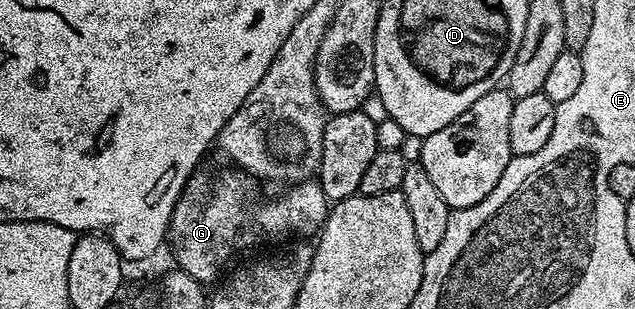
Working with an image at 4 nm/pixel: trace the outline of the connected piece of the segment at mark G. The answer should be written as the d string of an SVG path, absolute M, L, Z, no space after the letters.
M226 168L210 188L210 178L203 172L196 172L187 180L170 221L169 245L174 245L174 258L177 269L184 271L192 280L203 284L217 283L223 277L222 269L237 256L241 250L250 250L257 242L278 242L281 238L302 240L305 234L317 235L326 222L328 200L317 180L299 182L298 185L283 189L275 198L267 202L258 199L255 179L244 170Z

